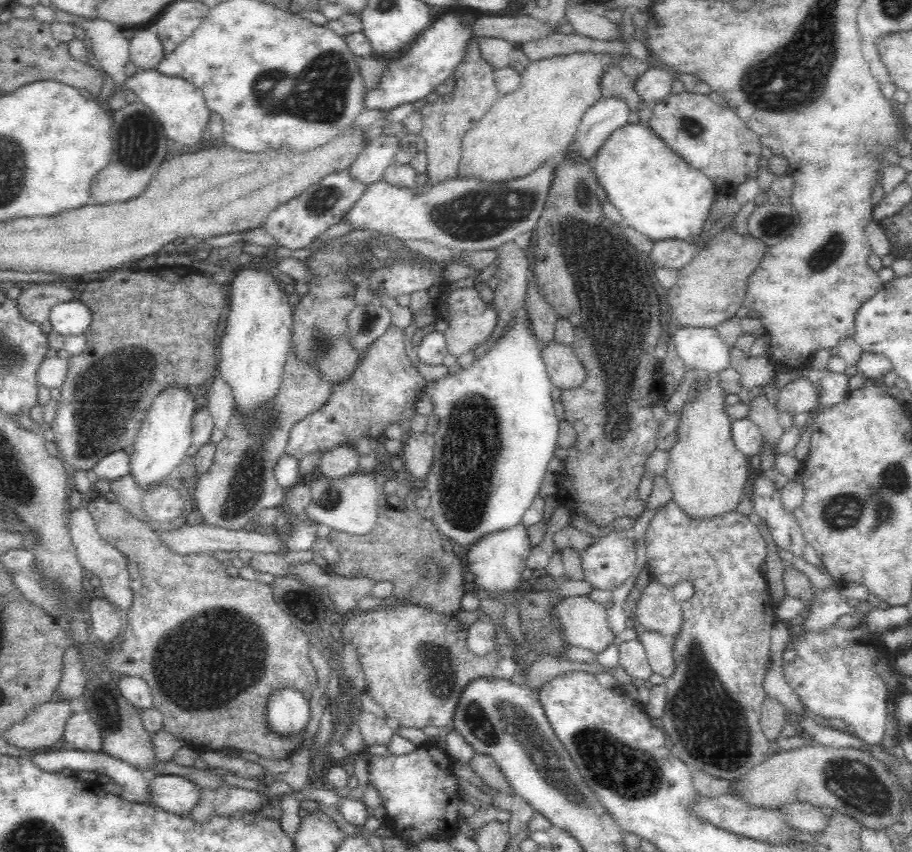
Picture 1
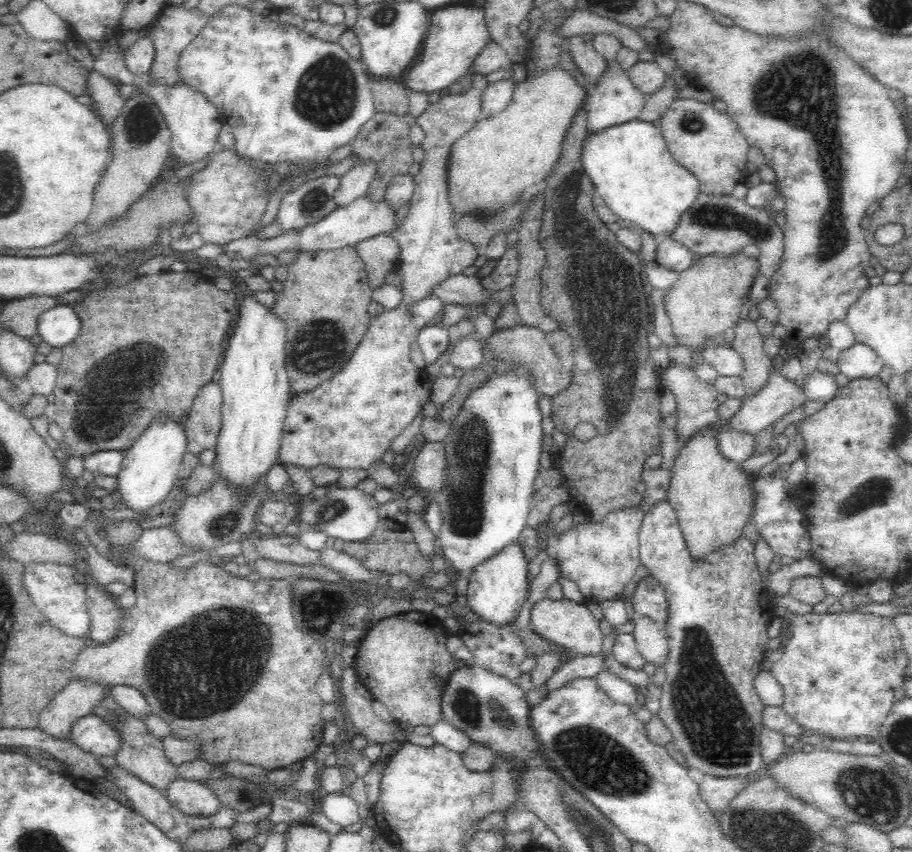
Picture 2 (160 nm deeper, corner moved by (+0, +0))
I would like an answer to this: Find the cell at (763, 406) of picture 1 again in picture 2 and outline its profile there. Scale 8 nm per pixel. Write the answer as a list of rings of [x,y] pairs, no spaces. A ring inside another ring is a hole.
[[[746,316],[735,324],[733,349],[743,360],[742,380],[747,394],[756,394],[768,380],[771,362],[762,348],[762,334],[754,320]]]

